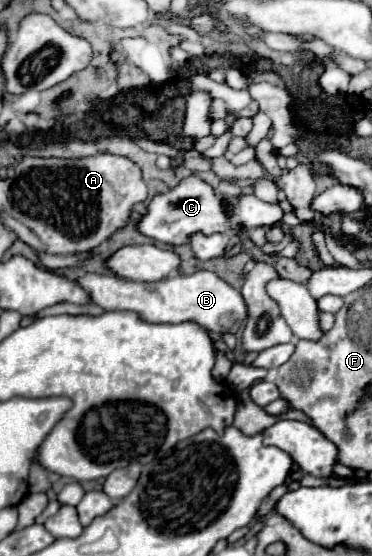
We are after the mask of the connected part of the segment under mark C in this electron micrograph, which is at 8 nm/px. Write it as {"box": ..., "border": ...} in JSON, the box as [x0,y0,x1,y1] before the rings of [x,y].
{"box":[140,175,284,245],"border":[[[190,175],[188,179],[180,181],[180,185],[172,191],[166,191],[162,195],[156,195],[150,205],[148,205],[148,215],[140,221],[140,231],[160,243],[168,245],[180,245],[188,243],[190,235],[194,231],[202,231],[206,235],[212,235],[214,231],[226,233],[226,235],[236,235],[242,227],[252,229],[252,227],[266,227],[276,221],[280,221],[284,211],[280,205],[270,205],[260,201],[254,195],[240,195],[236,199],[226,200],[224,196],[216,195],[214,189],[202,181],[196,175]]]}

